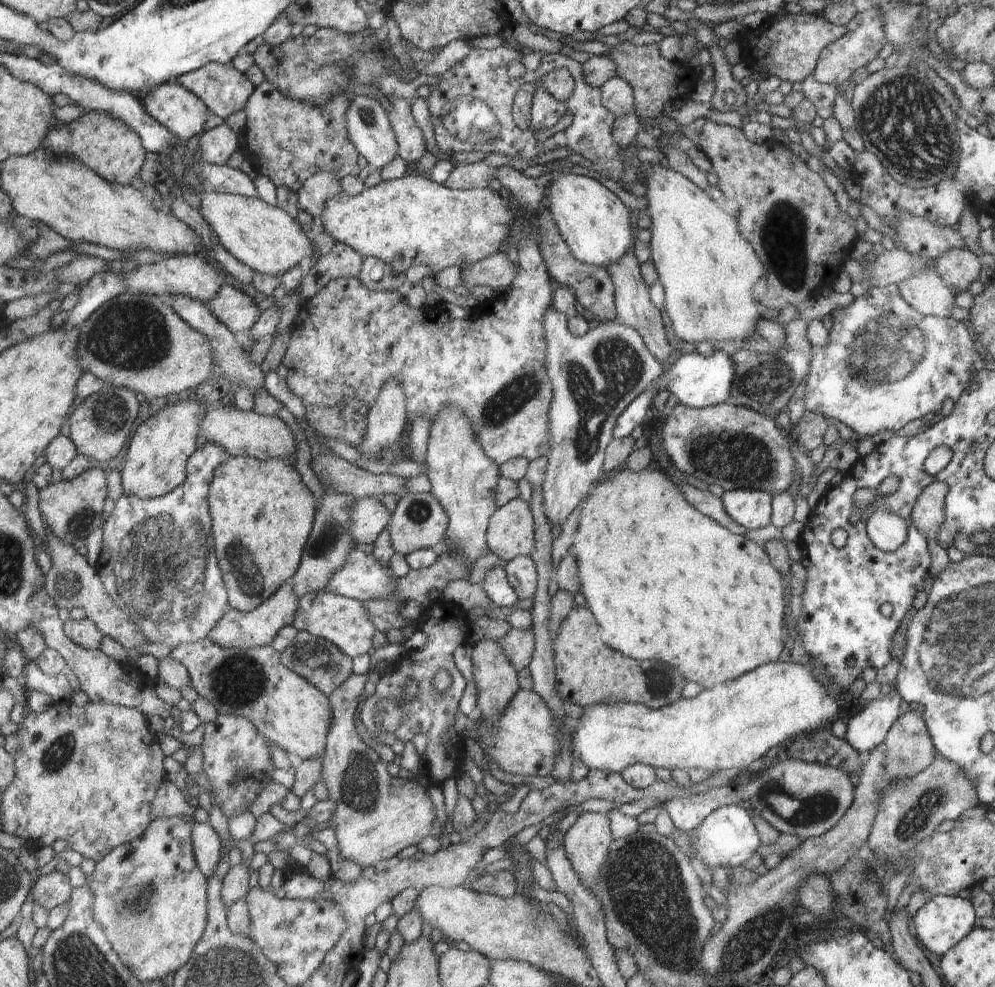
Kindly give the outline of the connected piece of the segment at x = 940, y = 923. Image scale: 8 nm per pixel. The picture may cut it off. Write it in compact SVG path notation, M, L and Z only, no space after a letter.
M936 895L926 902L913 917L916 939L934 954L941 956L963 939L974 927L975 910L972 903L956 895Z

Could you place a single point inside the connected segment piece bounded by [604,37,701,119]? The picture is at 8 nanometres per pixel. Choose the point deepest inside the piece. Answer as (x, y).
(654, 80)

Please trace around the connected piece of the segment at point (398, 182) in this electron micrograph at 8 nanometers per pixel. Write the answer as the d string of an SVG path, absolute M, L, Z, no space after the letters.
M420 173L405 174L398 179L381 181L357 195L335 194L325 202L323 225L336 242L349 246L363 257L379 258L397 273L404 273L410 266L426 264L435 275L448 266L460 266L464 262L474 264L498 253L503 242L508 242L516 217L527 216L511 202L490 187L449 189Z

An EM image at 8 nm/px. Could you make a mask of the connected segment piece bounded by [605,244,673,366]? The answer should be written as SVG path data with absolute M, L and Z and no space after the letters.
M632 244L617 261L610 263L605 268L610 275L613 286L614 302L617 310L614 320L621 325L626 325L636 330L642 337L644 344L648 347L648 350L654 355L654 358L659 360L661 365L665 366L665 362L671 355L673 348L666 339L666 331L662 324L660 310L650 301L649 286L642 278L640 265L637 261L637 253L638 248L635 244Z

